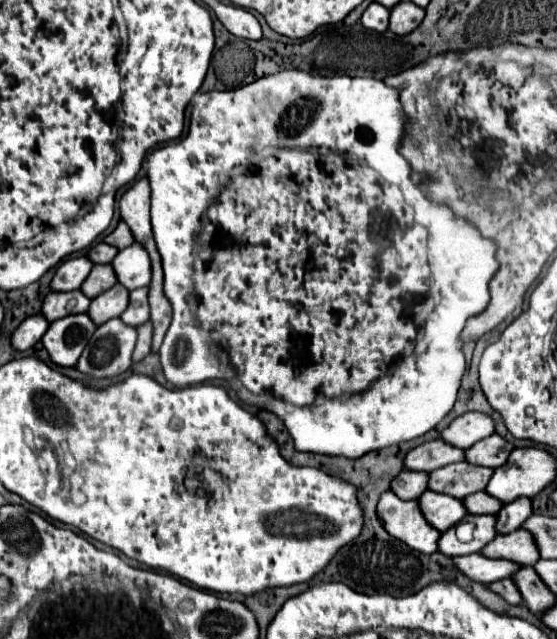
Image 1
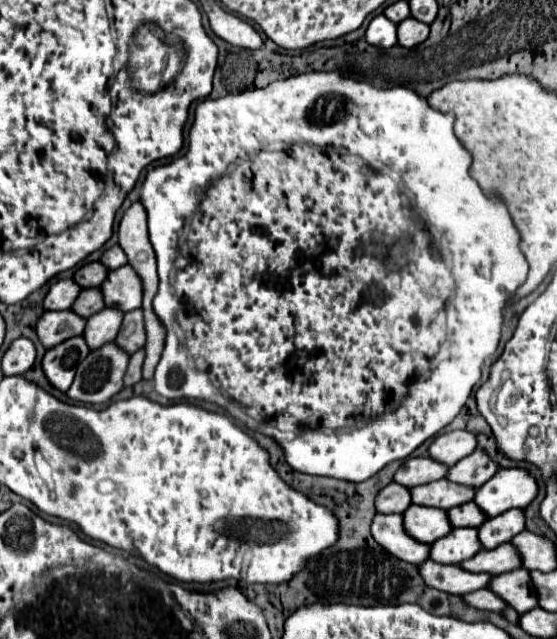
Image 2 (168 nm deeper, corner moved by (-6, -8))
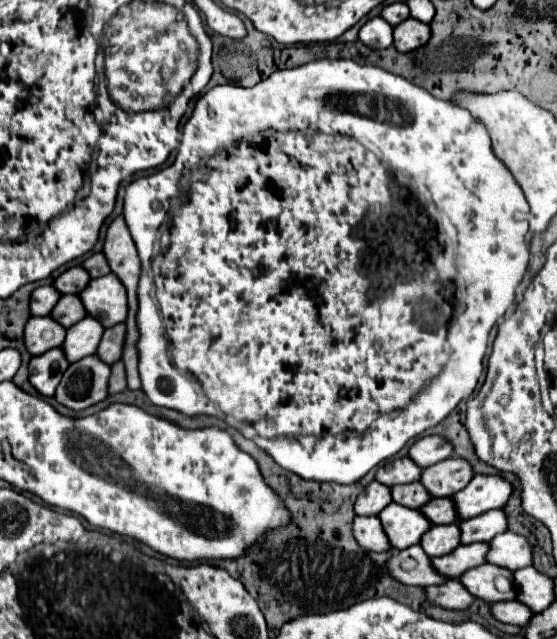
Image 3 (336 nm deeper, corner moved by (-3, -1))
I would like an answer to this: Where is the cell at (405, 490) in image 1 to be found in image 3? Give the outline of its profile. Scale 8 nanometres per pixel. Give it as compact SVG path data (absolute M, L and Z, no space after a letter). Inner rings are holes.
M373 480L373 482L365 488L365 492L357 498L357 502L355 502L355 512L357 512L359 516L375 516L375 514L379 514L385 506L389 506L391 502L393 502L393 498L391 498L391 488Z

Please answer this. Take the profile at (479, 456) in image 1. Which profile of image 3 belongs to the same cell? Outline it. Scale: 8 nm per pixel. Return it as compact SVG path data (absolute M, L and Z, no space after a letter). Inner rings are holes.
M447 458L423 470L421 482L431 492L431 496L455 496L455 492L463 490L473 478L473 466L463 458Z

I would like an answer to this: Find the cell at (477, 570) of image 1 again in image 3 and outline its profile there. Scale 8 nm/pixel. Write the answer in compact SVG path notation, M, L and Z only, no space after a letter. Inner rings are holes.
M415 544L411 548L405 548L401 552L393 552L393 558L389 560L389 570L395 580L409 584L409 586L437 586L445 584L449 578L439 574L431 562L431 558L425 554L425 550Z

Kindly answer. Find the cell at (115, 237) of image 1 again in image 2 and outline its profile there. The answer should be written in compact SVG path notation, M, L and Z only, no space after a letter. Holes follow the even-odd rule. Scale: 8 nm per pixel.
M114 245L112 249L108 249L108 251L100 257L100 261L102 261L104 267L108 267L108 271L110 271L110 269L118 269L118 267L126 265L126 255L124 255L124 251L122 251L118 245Z

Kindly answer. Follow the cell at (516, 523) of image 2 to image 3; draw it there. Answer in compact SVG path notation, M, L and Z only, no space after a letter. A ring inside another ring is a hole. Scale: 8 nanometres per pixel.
M491 510L471 520L461 520L461 544L491 542L497 534L507 532L507 516L503 510Z

